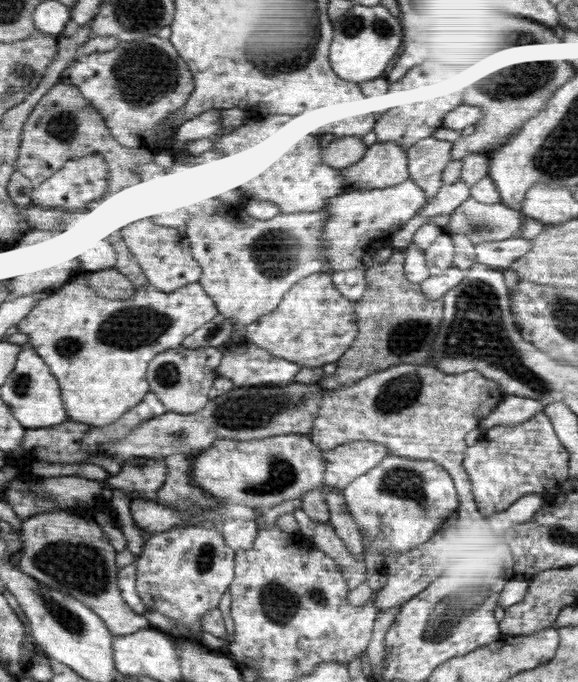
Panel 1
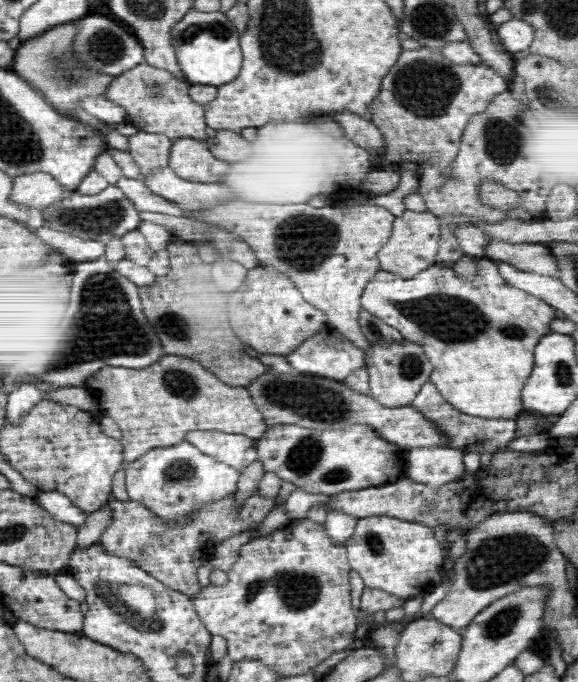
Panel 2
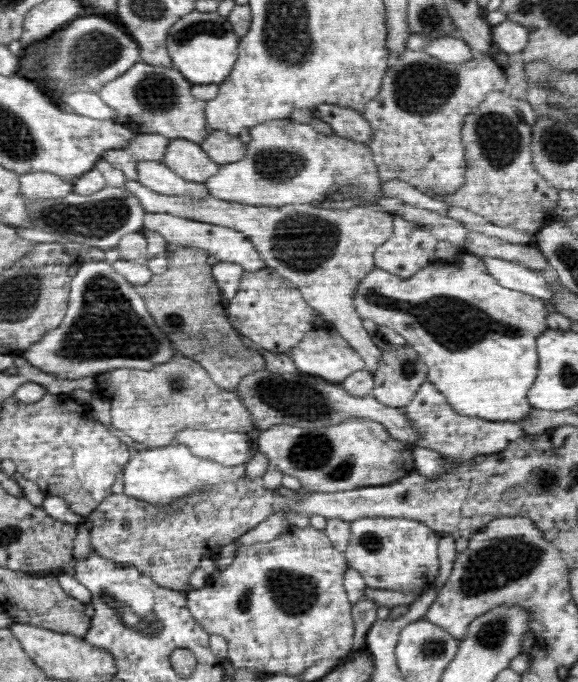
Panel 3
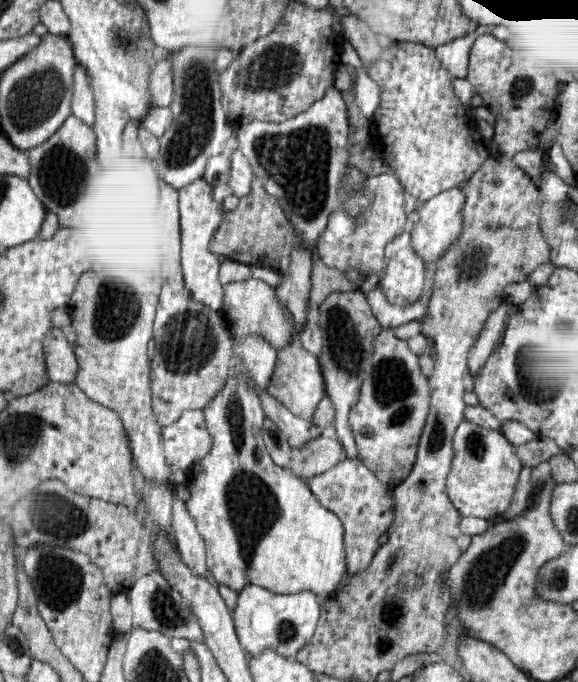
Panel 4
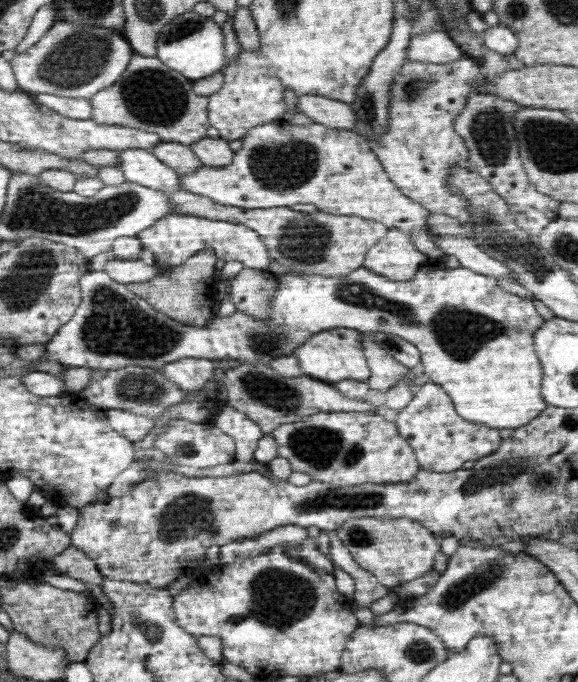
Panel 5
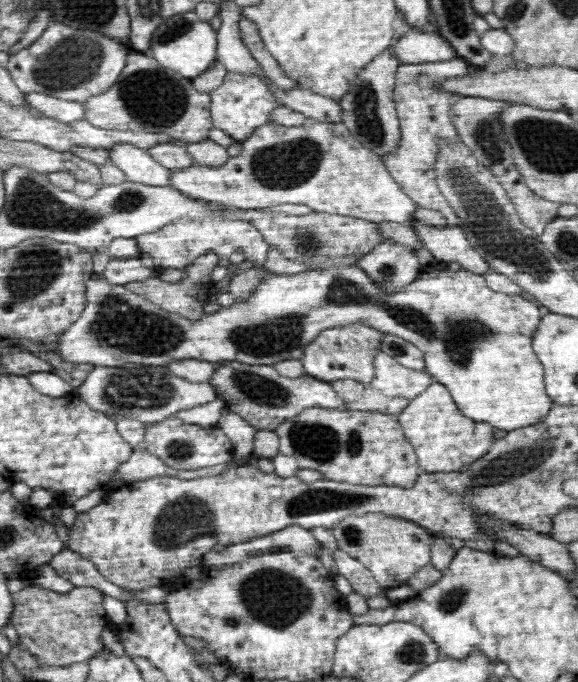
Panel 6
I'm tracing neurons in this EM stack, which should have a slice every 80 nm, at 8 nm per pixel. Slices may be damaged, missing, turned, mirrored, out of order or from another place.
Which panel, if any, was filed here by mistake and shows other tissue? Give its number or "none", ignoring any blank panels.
none

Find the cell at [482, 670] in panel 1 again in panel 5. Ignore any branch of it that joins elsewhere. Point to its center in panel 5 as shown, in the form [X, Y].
[42, 664]

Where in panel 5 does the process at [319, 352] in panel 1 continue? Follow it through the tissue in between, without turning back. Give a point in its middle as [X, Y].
[251, 292]

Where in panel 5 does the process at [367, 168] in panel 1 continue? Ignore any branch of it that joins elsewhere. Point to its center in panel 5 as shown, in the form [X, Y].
[180, 157]

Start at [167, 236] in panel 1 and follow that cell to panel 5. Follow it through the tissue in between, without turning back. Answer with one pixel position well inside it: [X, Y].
[395, 257]

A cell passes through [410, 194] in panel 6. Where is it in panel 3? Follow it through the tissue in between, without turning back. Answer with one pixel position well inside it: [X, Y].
[417, 120]

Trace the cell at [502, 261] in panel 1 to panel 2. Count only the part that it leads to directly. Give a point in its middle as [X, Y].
[78, 250]

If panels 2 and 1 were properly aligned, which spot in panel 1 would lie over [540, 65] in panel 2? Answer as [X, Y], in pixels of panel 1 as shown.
[32, 49]

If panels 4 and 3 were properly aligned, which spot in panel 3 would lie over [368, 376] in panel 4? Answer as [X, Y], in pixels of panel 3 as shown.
[313, 425]

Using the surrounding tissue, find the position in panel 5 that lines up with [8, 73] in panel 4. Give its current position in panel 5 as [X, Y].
[62, 27]

